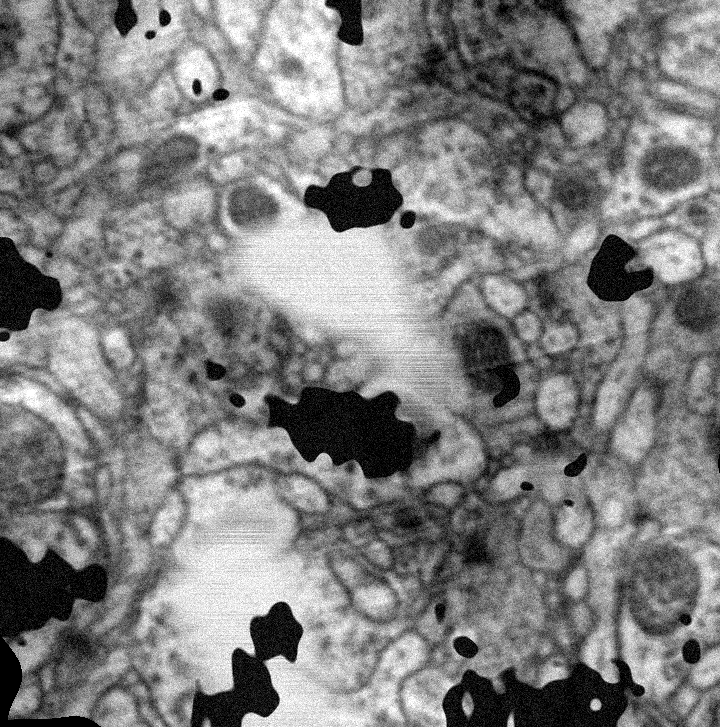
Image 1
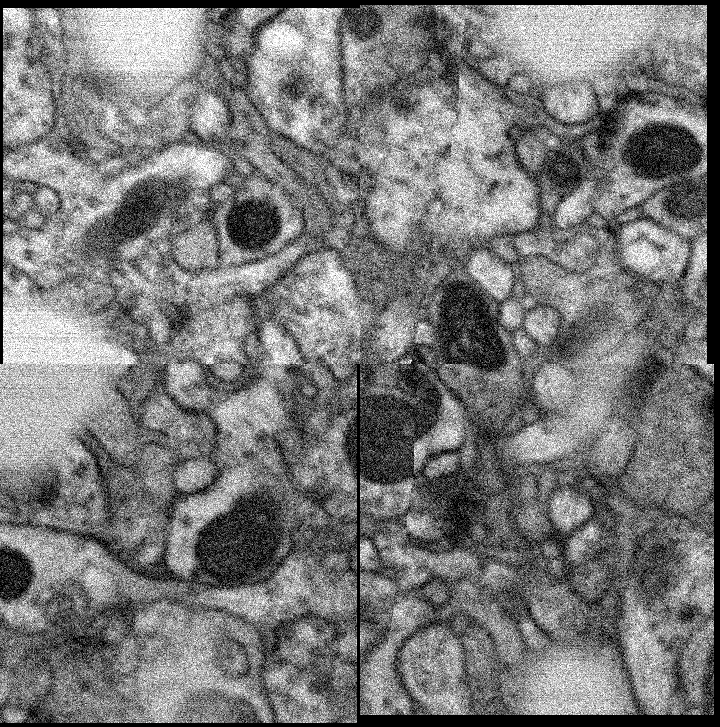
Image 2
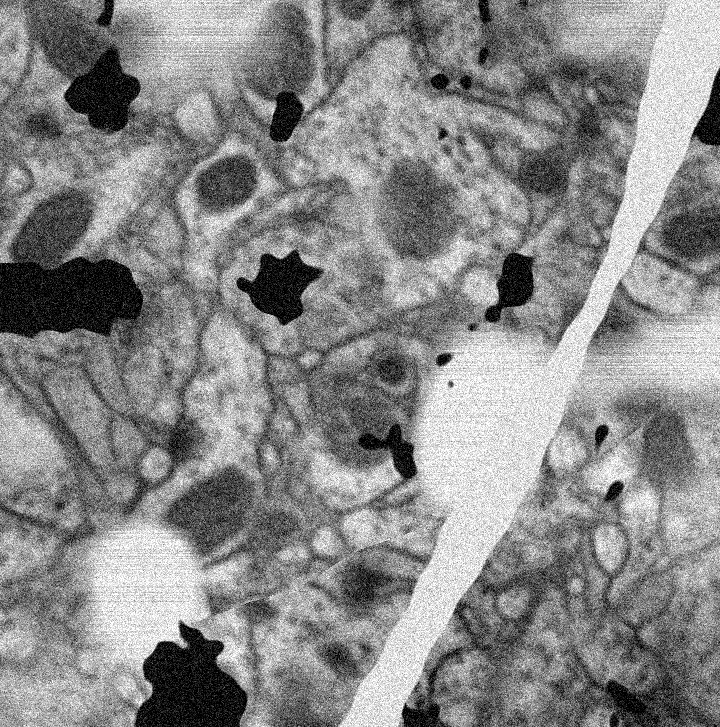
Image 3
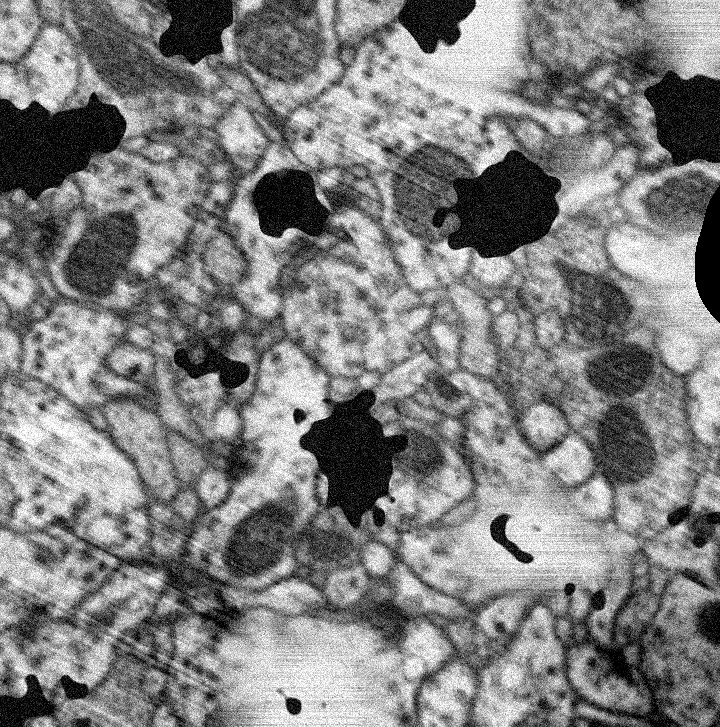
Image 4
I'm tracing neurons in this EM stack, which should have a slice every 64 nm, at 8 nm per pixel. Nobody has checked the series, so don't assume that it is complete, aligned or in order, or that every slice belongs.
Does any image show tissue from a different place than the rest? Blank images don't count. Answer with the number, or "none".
none

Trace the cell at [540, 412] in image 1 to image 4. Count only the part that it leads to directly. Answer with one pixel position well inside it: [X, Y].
[545, 426]

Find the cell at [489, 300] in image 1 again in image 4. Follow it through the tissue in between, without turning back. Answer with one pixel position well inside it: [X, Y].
[490, 266]

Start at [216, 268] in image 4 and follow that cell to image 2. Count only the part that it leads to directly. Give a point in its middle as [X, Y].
[195, 250]

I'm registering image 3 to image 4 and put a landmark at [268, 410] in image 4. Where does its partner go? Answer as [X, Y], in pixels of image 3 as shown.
[210, 390]

